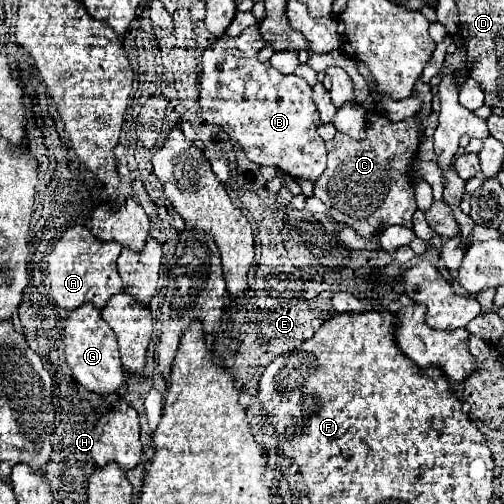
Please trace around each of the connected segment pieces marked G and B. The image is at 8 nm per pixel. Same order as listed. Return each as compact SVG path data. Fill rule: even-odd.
M91 302L75 308L67 316L63 340L65 340L67 364L71 366L77 382L83 388L95 394L111 394L123 384L123 368L121 368L121 358L119 358L117 336L101 318L101 310L97 310Z
M253 24L241 36L216 39L213 46L203 52L199 98L203 118L209 124L221 126L231 140L243 148L251 162L275 166L293 178L315 182L325 170L327 150L313 122L315 102L311 98L311 86L299 76L277 72L270 62L258 61L257 54L263 46L265 40L259 34L259 26ZM247 84L251 86L247 88ZM243 98L249 98L249 102Z

